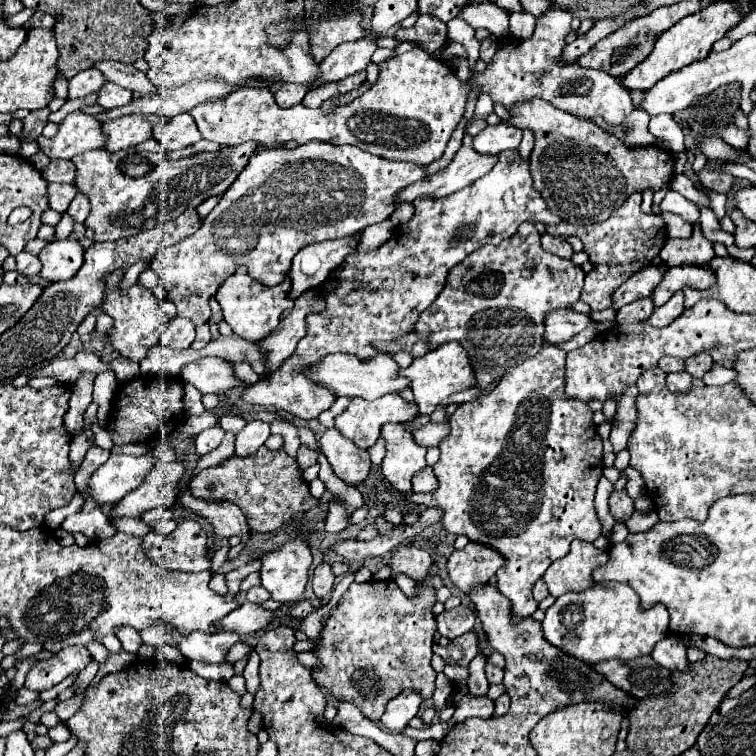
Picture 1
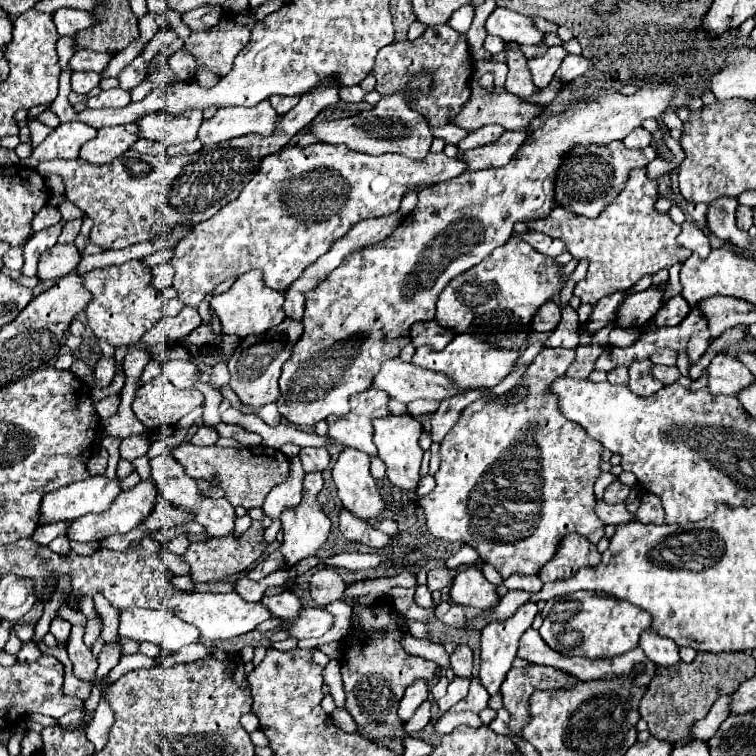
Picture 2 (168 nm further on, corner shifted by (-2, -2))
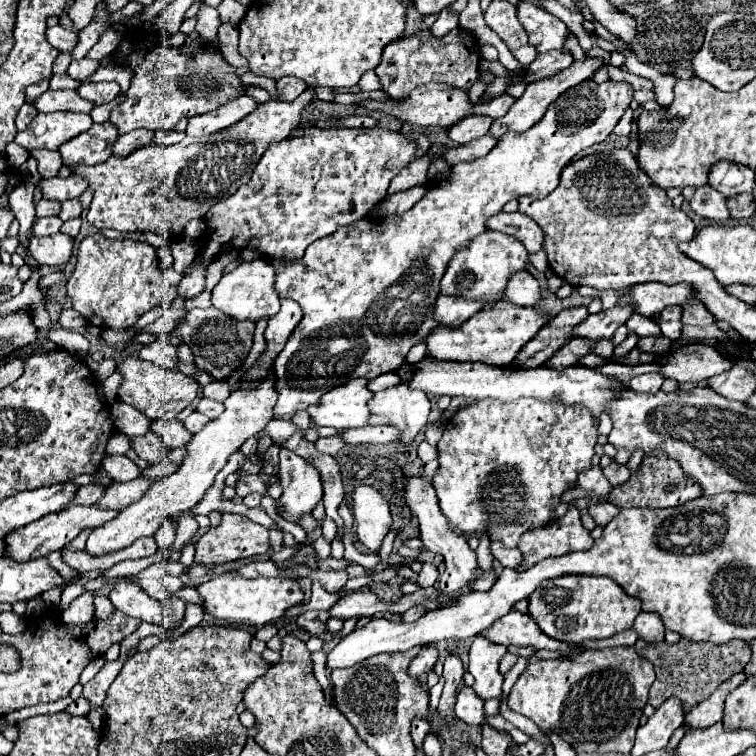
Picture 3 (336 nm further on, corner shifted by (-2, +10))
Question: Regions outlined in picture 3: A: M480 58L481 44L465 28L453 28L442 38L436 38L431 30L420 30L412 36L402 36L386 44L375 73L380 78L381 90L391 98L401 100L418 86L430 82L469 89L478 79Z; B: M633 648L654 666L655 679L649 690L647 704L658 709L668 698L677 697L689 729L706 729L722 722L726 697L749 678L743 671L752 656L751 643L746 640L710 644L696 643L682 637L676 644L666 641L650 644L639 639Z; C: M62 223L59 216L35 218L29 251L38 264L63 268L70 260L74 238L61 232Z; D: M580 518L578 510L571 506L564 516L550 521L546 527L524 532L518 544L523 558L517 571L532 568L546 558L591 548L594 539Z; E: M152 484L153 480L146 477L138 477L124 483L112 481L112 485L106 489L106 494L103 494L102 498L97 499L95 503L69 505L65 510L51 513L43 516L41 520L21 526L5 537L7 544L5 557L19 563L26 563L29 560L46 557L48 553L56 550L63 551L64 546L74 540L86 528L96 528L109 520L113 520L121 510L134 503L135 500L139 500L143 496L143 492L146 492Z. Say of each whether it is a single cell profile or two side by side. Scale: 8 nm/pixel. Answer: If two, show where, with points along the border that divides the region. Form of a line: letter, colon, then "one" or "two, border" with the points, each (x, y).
A: one
B: two, border (743, 671), (733, 673), (706, 699), (691, 707), (685, 713)
C: two, border (60, 232), (42, 237), (33, 237)
D: one
E: two, border (96, 501), (103, 508), (117, 508), (120, 511)

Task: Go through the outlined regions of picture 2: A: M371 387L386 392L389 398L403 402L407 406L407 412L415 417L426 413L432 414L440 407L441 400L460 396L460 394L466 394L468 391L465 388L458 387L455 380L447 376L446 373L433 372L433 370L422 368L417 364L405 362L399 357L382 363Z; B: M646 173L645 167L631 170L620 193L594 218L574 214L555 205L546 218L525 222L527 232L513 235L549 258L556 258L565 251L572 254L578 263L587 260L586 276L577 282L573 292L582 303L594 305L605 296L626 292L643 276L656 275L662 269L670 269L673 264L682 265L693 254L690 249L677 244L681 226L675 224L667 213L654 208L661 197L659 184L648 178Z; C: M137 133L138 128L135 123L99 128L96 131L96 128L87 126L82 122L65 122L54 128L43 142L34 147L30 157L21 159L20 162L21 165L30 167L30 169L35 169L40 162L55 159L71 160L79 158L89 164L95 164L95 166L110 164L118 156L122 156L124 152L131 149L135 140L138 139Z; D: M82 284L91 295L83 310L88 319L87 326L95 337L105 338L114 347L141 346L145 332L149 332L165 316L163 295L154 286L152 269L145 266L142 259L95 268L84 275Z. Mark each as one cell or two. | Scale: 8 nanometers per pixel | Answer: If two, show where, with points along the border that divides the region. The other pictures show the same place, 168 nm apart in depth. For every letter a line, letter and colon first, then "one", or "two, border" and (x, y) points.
A: two, border (439, 401), (420, 397), (413, 399), (406, 405)
B: two, border (528, 231), (534, 230), (552, 237), (558, 237), (562, 241), (565, 251)
C: two, border (97, 131), (94, 137), (86, 141), (79, 148), (78, 157)
D: one

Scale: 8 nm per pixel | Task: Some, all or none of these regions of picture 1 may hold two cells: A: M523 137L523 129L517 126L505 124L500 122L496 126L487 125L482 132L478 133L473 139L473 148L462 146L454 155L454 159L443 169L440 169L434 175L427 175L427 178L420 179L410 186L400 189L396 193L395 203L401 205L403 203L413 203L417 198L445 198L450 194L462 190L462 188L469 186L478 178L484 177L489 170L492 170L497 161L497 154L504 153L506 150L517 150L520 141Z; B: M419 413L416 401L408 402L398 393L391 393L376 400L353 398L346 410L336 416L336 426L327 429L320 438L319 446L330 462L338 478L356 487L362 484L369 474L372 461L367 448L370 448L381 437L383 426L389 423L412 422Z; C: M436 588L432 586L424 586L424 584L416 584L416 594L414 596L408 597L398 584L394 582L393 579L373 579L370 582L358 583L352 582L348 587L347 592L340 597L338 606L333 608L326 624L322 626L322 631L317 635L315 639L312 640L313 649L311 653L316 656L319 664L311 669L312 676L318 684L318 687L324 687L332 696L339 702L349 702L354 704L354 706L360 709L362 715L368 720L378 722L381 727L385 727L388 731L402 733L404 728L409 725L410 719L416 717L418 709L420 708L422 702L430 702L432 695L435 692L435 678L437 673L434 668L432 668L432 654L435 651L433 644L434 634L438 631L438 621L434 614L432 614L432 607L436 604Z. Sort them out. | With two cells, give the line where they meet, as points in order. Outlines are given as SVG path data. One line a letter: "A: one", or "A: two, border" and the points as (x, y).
A: two, border (472, 148), (479, 153), (496, 155)
B: two, border (335, 426), (356, 445), (366, 450)
C: two, border (423, 701), (415, 691), (405, 689), (384, 706), (379, 721)

